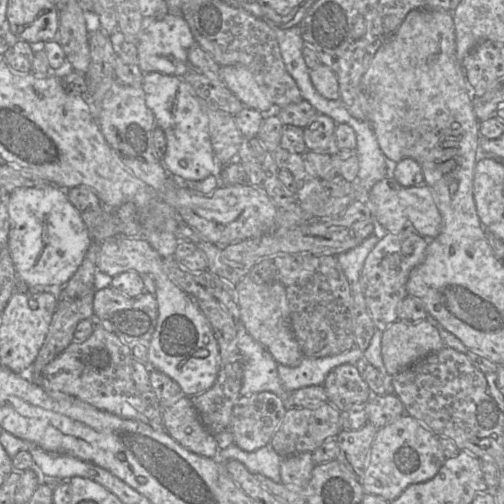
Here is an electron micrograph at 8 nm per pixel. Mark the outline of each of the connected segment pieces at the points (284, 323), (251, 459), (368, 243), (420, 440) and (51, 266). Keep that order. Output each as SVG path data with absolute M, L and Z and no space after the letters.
M245 275L236 285L235 294L240 311L240 322L246 331L262 344L279 364L296 366L304 357L290 322L286 290L280 282L256 283Z
M270 443L252 452L242 450L236 444L218 451L218 459L222 462L238 460L252 474L262 474L276 483L281 480L280 463L282 458Z
M376 223L376 230L373 235L365 239L356 247L336 255L337 260L350 284L359 281L364 262L368 254L382 238L383 233L387 233L387 231Z
M404 413L378 428L368 455L362 488L365 493L378 495L390 502L409 485L433 478L445 459L439 437L417 419Z
M55 185L23 187L15 189L9 194L10 230L8 247L18 276L18 282L28 286L28 290L61 289L76 273L93 242L80 213L69 201L66 190Z

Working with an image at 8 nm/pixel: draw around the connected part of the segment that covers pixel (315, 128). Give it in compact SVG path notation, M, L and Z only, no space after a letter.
M317 114L315 120L304 128L304 142L307 150L316 153L331 153L337 150L335 146L336 123L324 114Z

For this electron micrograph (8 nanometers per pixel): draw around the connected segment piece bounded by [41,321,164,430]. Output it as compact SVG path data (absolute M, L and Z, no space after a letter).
M95 321L92 334L82 343L72 342L41 372L41 386L50 394L61 392L123 419L163 430L162 408L155 393L139 391L131 374L131 345Z

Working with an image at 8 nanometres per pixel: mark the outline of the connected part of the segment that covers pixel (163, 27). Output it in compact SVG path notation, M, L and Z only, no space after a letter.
M170 12L162 20L144 17L139 32L138 65L144 73L160 72L183 77L189 67L188 52L194 44L194 36L181 14Z

